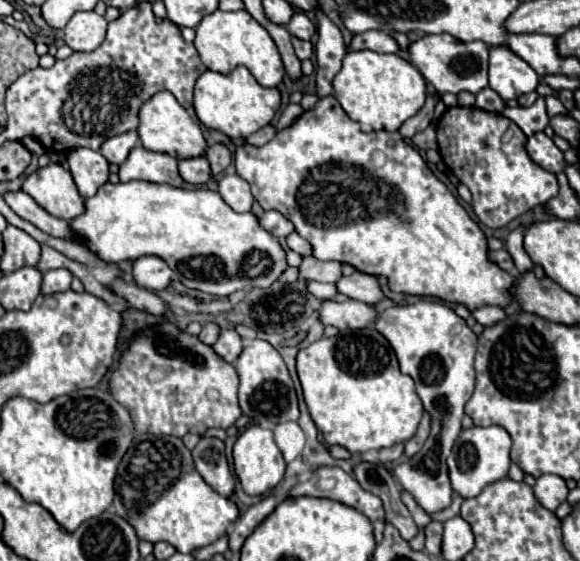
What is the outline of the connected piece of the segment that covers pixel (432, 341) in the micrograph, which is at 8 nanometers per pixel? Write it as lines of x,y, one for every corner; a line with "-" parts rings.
433,302
391,306
379,314
375,328
389,340
401,372
413,378
423,408
431,416
431,434
427,442
411,460
399,464
395,474
421,508
427,512
443,510
451,504
453,494
445,460
463,430
461,420
465,416
465,404
473,394
473,356
477,350
477,336
455,312
445,312
445,306

